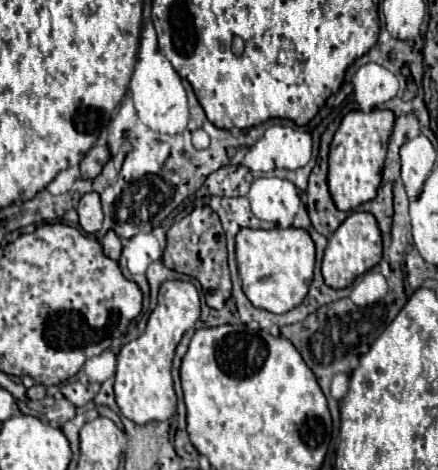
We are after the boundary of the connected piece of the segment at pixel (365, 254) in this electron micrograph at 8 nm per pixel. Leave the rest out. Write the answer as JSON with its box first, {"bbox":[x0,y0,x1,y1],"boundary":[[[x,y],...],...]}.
{"bbox":[322,211,382,289],"boundary":[[[356,211],[356,213],[348,215],[346,221],[328,239],[324,259],[322,259],[324,281],[326,281],[328,287],[344,289],[358,275],[372,269],[380,261],[380,257],[382,257],[382,237],[380,237],[380,229],[378,229],[378,223],[376,223],[374,215],[364,213],[364,211]]]}

